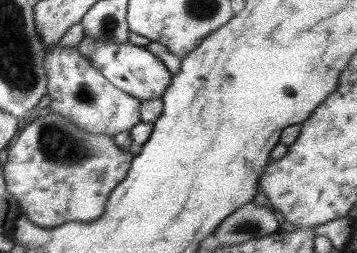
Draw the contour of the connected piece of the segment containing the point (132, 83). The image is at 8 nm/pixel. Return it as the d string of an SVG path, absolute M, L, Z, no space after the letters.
M97 39L93 44L93 52L87 58L95 70L99 70L113 86L120 88L123 92L138 98L140 101L159 98L165 93L165 89L171 83L173 74L147 47L125 43L113 43Z

